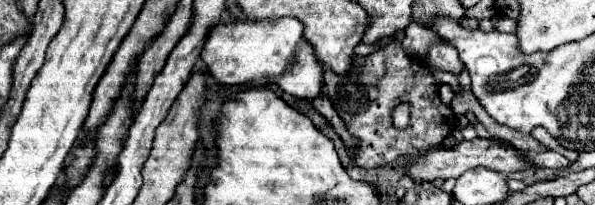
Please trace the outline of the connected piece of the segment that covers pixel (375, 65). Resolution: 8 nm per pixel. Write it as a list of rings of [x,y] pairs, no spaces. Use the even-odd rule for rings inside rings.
[[[394,41],[368,57],[354,57],[354,67],[348,73],[338,75],[330,67],[324,67],[324,91],[350,135],[358,137],[354,161],[364,169],[384,167],[400,157],[428,153],[440,147],[442,141],[456,129],[456,115],[442,103],[438,83],[426,61],[406,55],[402,45]],[[400,101],[408,101],[412,105],[410,125],[402,131],[392,127],[390,119],[392,107]]]

